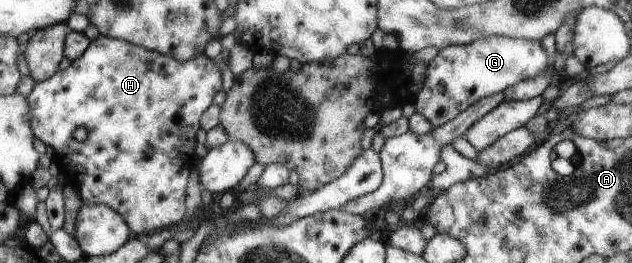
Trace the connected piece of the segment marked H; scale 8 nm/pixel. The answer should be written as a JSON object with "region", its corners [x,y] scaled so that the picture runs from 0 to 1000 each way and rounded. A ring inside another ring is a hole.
{"region":[[[157,137],[150,156],[144,156],[142,175],[125,213],[108,262],[93,266],[87,285],[66,312],[57,312],[54,338],[41,380],[47,414],[47,464],[52,513],[63,529],[73,555],[85,567],[85,601],[98,650],[97,673],[104,677],[104,696],[117,696],[125,719],[130,768],[141,779],[168,779],[182,798],[199,840],[206,871],[207,901],[222,894],[237,894],[237,886],[258,867],[282,859],[297,795],[294,795],[294,715],[301,654],[312,627],[312,597],[318,586],[318,567],[312,544],[310,517],[316,483],[320,433],[334,403],[340,361],[351,342],[354,285],[342,240],[331,224],[323,202],[312,205],[307,221],[294,236],[285,236],[272,213],[250,205],[242,190],[222,183],[209,163]],[[133,483],[139,502],[139,521],[133,536],[117,529],[120,490]]]}

